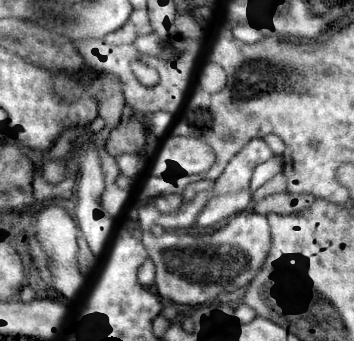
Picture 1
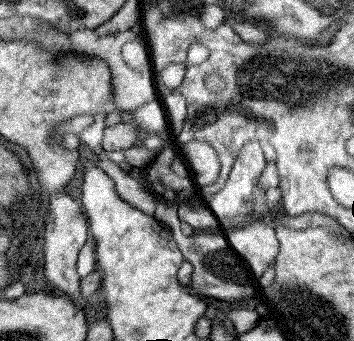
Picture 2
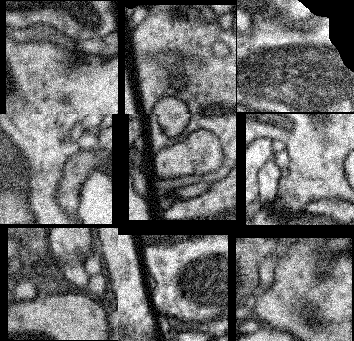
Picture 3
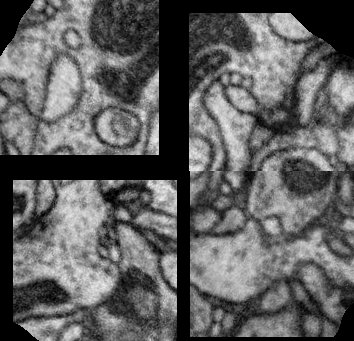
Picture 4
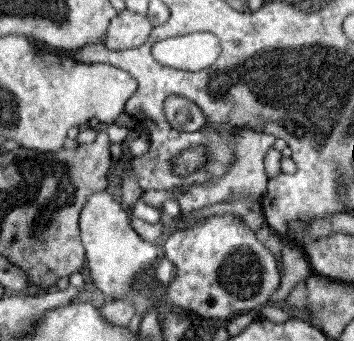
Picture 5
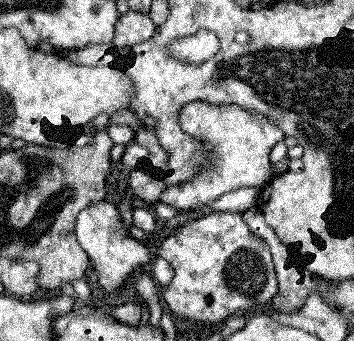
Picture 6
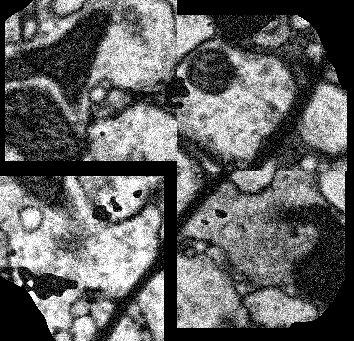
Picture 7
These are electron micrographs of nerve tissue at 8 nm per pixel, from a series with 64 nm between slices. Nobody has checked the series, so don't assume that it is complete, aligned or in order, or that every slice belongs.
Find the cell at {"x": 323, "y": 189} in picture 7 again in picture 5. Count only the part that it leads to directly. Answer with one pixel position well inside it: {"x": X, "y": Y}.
{"x": 7, "y": 275}

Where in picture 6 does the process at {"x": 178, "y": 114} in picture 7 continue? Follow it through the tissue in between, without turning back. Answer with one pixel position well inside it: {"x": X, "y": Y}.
{"x": 220, "y": 267}

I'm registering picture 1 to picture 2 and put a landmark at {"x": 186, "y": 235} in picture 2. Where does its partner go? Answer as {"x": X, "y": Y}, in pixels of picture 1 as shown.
{"x": 151, "y": 230}

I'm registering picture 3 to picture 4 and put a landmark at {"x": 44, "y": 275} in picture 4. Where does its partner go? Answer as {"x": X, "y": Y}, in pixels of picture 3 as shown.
{"x": 40, "y": 92}

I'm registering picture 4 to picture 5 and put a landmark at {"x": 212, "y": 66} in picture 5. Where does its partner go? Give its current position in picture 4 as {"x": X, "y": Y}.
{"x": 86, "y": 72}

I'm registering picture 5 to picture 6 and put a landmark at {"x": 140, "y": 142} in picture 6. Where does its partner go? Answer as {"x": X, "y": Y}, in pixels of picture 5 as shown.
{"x": 138, "y": 136}

